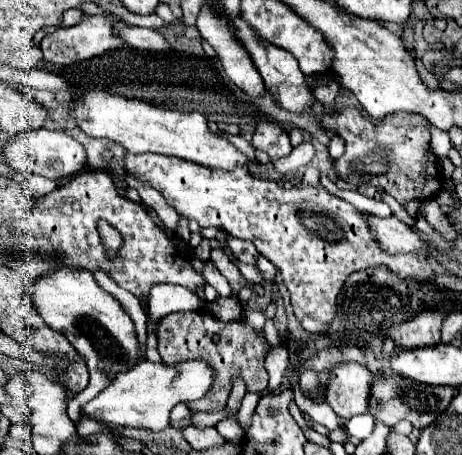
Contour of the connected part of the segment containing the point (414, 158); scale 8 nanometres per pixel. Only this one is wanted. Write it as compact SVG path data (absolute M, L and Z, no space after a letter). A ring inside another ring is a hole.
M342 109L334 115L324 115L324 127L334 129L344 141L344 155L334 161L334 171L338 179L360 185L370 183L374 187L384 187L386 193L390 193L400 205L408 201L422 201L422 199L434 199L434 195L442 189L442 169L438 165L438 157L430 149L430 129L428 121L418 113L394 113L386 115L380 123L370 123L368 117L364 117L360 111L354 109ZM384 149L390 153L390 169L386 175L370 177L370 175L358 175L350 171L350 161L358 159L362 155L368 155L370 151Z

